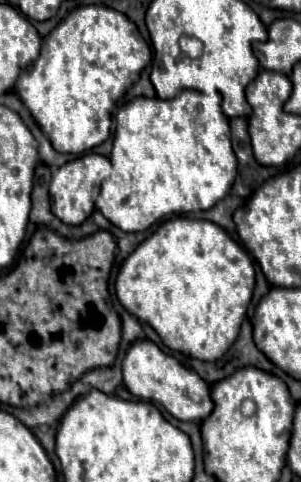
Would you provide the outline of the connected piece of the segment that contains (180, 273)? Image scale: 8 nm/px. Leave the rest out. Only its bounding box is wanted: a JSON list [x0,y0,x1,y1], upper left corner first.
[115,218,255,362]

